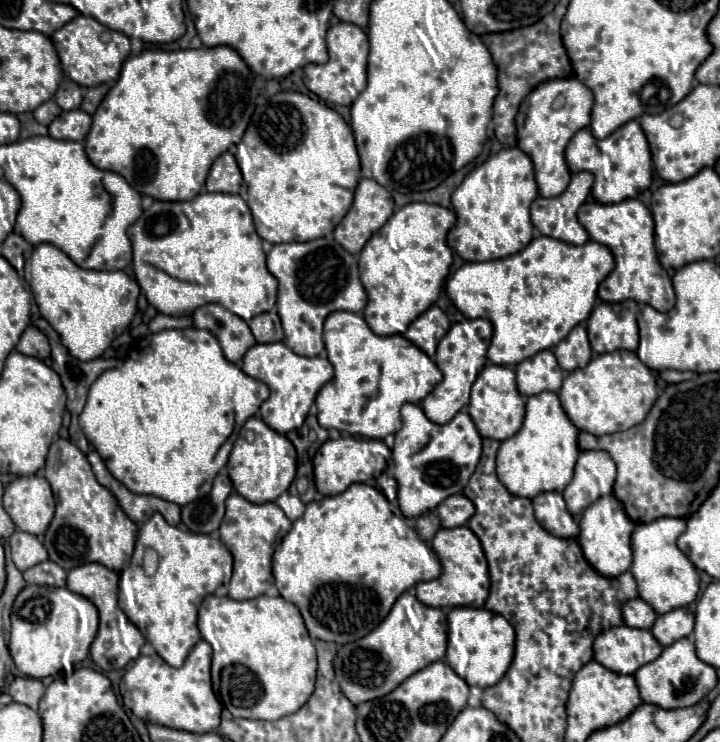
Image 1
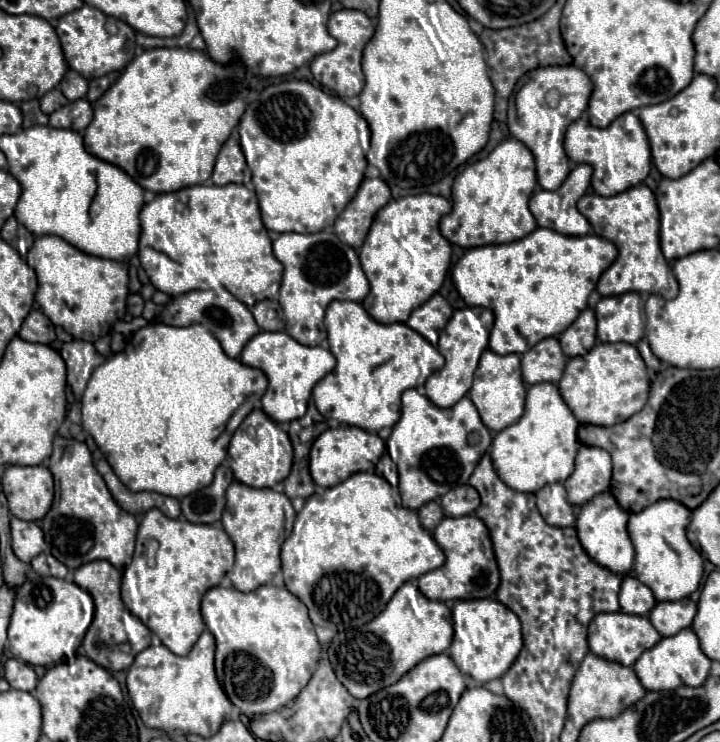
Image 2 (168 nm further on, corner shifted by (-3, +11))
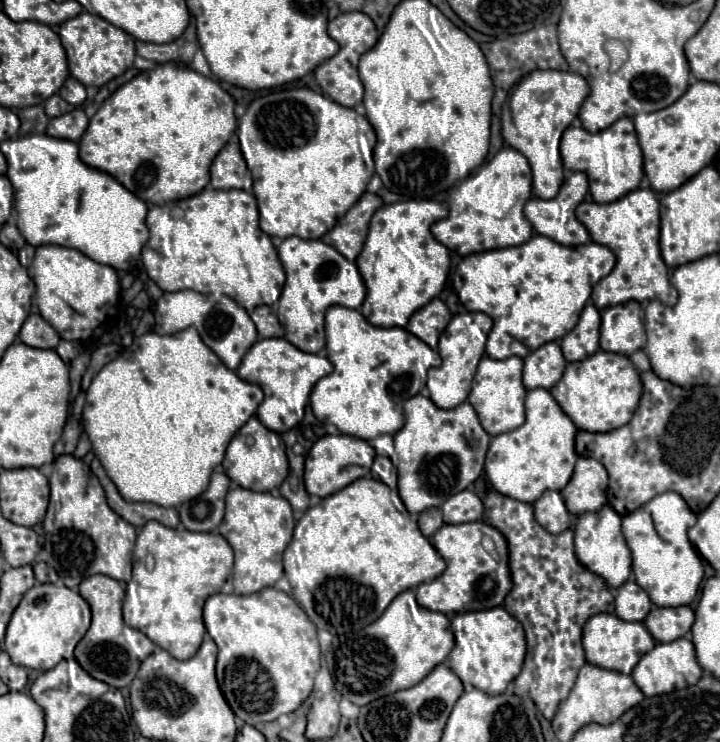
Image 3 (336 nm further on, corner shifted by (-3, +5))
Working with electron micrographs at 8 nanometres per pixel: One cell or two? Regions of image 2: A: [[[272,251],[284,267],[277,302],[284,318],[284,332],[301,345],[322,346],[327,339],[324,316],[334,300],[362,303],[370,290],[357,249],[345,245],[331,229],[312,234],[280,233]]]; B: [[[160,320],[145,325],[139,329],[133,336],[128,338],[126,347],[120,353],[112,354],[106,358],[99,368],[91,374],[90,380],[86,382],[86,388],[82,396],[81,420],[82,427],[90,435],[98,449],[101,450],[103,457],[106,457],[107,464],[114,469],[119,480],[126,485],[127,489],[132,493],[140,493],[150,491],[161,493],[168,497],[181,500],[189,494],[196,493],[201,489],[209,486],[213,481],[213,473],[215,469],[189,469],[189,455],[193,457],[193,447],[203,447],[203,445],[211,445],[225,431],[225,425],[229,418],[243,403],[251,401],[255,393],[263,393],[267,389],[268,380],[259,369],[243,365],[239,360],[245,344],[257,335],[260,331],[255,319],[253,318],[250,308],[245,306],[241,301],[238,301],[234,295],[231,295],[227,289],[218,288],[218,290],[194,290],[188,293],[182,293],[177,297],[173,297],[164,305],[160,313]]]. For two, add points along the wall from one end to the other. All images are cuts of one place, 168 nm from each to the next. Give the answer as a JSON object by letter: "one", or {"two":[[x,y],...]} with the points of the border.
{"A":"one","B":{"two":[[160,320],[172,325],[202,324],[213,334],[221,348],[229,356],[238,359]]}}

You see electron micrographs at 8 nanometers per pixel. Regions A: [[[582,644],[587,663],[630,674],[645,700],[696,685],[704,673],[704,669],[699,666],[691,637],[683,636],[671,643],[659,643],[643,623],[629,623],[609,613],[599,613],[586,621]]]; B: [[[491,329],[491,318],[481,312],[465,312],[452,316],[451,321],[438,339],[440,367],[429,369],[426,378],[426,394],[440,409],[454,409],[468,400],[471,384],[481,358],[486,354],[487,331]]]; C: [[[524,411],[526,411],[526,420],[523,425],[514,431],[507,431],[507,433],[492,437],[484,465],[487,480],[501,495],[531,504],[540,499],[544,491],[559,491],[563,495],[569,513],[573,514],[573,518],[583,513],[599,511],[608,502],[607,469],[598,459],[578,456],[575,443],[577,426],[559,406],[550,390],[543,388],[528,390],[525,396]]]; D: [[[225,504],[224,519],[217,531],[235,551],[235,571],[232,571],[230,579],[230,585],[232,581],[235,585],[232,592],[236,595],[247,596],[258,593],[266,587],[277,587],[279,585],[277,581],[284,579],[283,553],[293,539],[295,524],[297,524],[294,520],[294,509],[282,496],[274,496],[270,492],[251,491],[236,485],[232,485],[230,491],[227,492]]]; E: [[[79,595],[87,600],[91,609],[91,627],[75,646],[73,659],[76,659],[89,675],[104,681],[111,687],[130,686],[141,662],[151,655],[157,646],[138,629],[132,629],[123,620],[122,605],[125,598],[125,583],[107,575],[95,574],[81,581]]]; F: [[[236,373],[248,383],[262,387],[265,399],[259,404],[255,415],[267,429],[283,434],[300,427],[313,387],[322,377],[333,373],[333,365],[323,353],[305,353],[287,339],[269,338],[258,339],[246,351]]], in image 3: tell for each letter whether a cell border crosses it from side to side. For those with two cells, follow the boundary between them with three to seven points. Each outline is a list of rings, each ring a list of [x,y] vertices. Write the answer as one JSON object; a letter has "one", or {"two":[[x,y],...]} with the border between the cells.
{"A":{"two":[[656,642],[634,665],[630,674]]},"B":"one","C":{"two":[[578,456],[570,478],[559,491]]},"D":"one","E":"one","F":"one"}

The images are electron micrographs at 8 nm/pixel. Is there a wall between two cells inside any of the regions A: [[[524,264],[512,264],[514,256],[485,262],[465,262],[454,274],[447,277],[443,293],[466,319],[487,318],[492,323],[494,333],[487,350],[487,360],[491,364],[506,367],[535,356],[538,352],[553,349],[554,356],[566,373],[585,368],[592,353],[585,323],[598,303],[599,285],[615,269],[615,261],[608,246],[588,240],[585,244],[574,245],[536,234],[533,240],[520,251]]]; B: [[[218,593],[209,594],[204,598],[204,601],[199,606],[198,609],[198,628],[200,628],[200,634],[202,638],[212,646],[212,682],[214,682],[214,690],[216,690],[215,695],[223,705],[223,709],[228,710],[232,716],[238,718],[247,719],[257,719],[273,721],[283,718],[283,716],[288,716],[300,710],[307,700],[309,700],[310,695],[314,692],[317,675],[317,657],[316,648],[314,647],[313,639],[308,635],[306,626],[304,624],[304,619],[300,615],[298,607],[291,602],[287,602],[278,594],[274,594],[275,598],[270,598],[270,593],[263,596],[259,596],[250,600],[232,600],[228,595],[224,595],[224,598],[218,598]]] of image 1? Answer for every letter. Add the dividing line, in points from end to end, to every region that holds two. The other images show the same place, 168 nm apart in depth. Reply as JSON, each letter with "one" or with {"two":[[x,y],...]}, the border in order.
{"A":{"two":[[584,324],[576,325],[553,349]]},"B":"one"}

